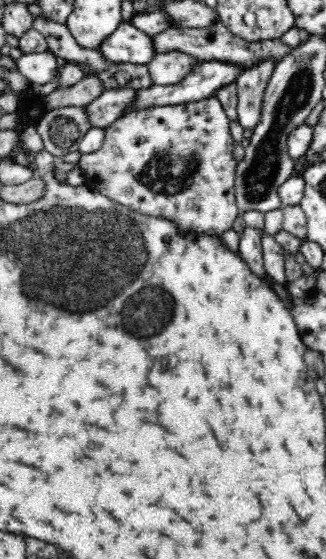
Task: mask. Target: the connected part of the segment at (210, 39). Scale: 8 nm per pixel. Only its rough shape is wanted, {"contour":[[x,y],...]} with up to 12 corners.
{"contour":[[220,19],[205,28],[167,26],[157,55],[181,51],[244,69],[277,64],[293,48],[279,39],[247,42]]}

